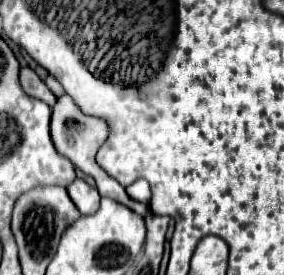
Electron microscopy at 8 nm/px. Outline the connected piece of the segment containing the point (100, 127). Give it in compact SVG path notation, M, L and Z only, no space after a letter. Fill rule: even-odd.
M61 95L53 107L53 115L51 115L51 137L53 137L53 143L55 143L55 149L61 153L61 155L67 155L67 159L71 159L71 163L81 169L83 173L91 175L97 183L97 189L101 193L101 197L111 197L119 203L123 203L125 207L129 207L131 211L135 211L137 215L145 217L149 213L149 205L145 203L139 203L139 201L133 201L125 189L121 187L119 181L115 181L107 171L103 171L97 163L95 163L95 153L97 149L107 141L107 135L111 133L111 127L105 119L101 117L91 117L91 115L85 115L79 105L69 97L69 95Z

